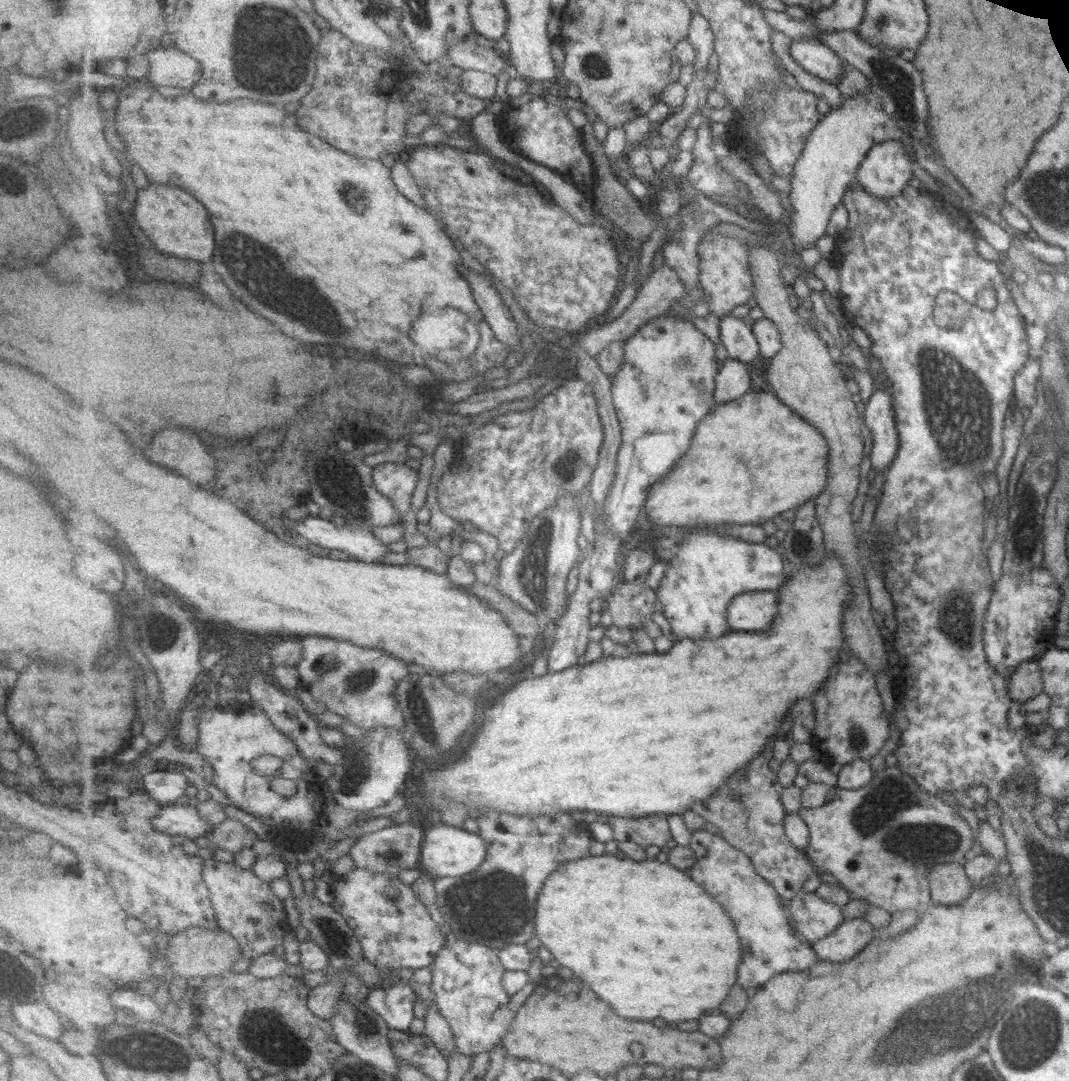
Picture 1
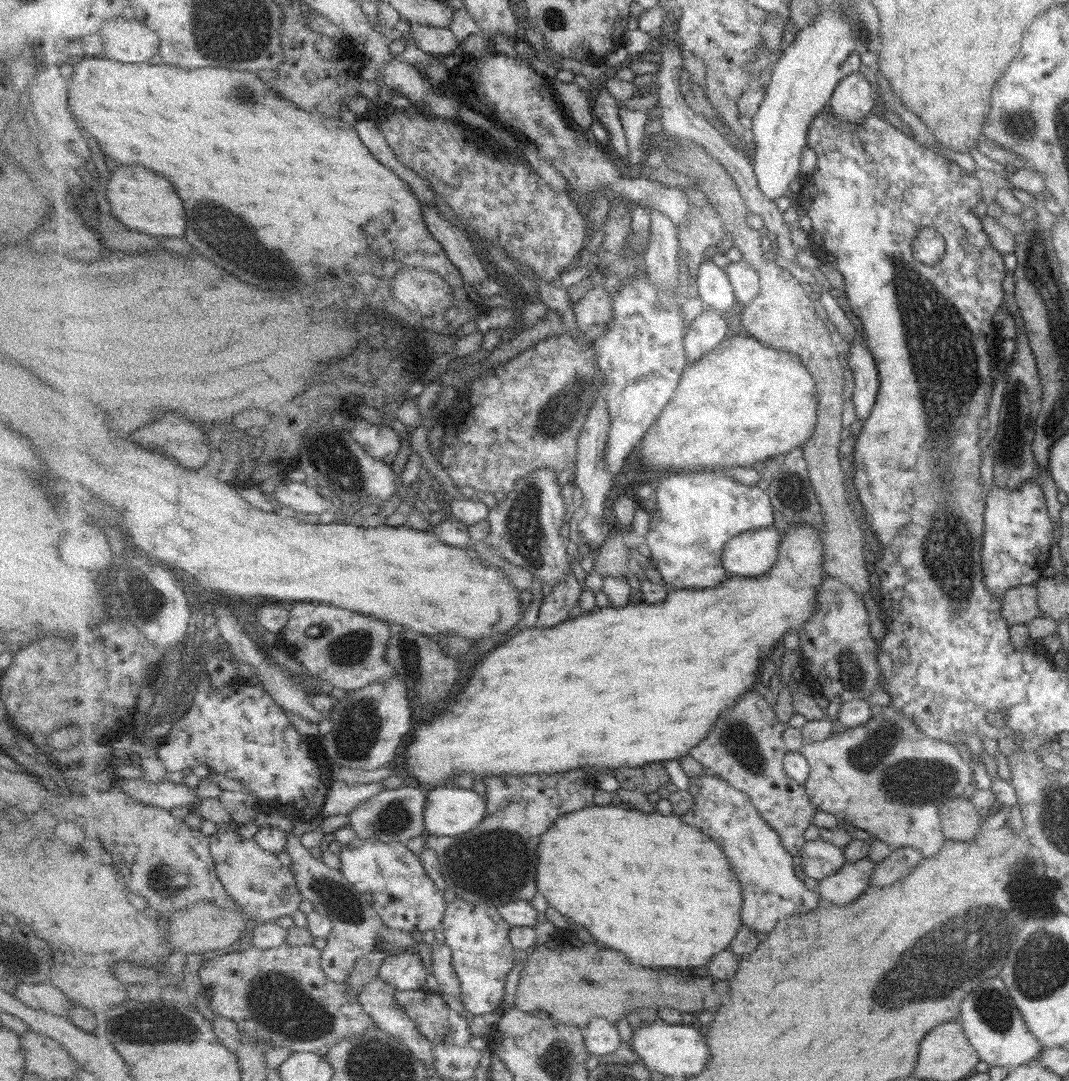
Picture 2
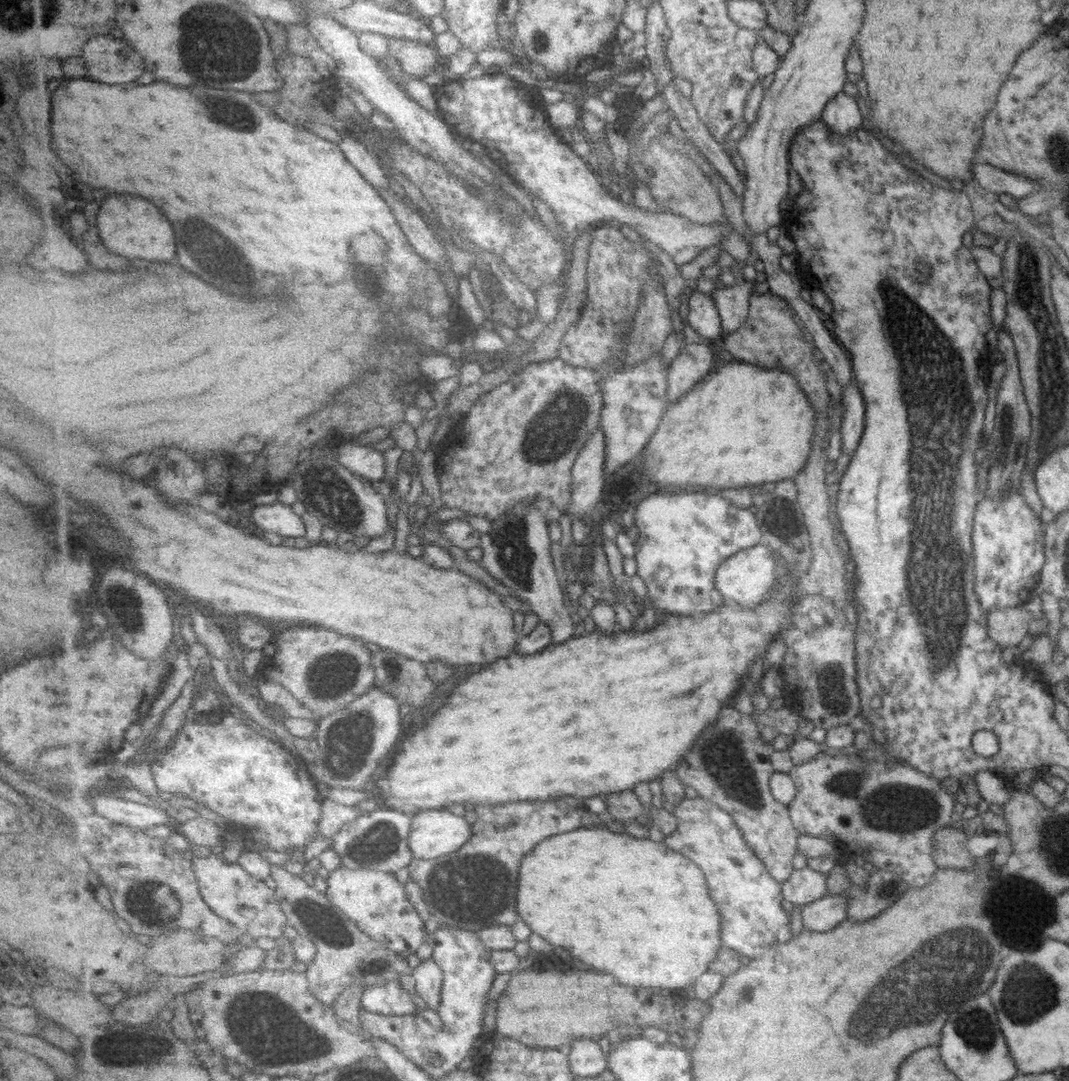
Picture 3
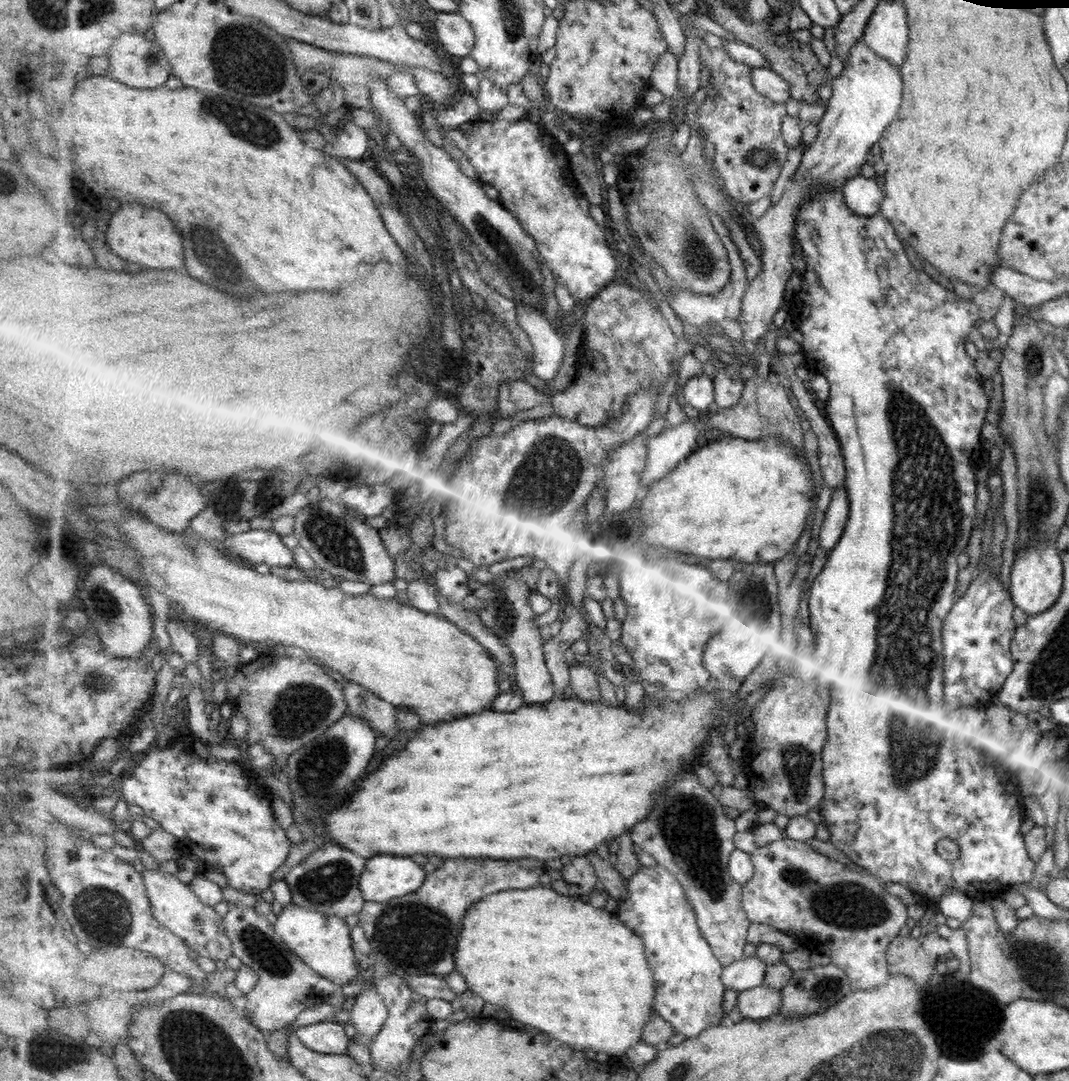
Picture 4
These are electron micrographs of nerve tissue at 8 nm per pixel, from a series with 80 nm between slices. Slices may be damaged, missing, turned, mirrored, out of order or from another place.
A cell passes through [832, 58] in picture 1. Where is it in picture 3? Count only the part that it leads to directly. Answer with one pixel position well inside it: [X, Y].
[750, 14]

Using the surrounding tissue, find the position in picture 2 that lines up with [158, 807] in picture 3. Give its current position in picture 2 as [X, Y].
[170, 785]

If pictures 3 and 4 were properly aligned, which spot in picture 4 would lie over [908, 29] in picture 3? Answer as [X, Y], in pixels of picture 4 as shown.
[937, 124]

